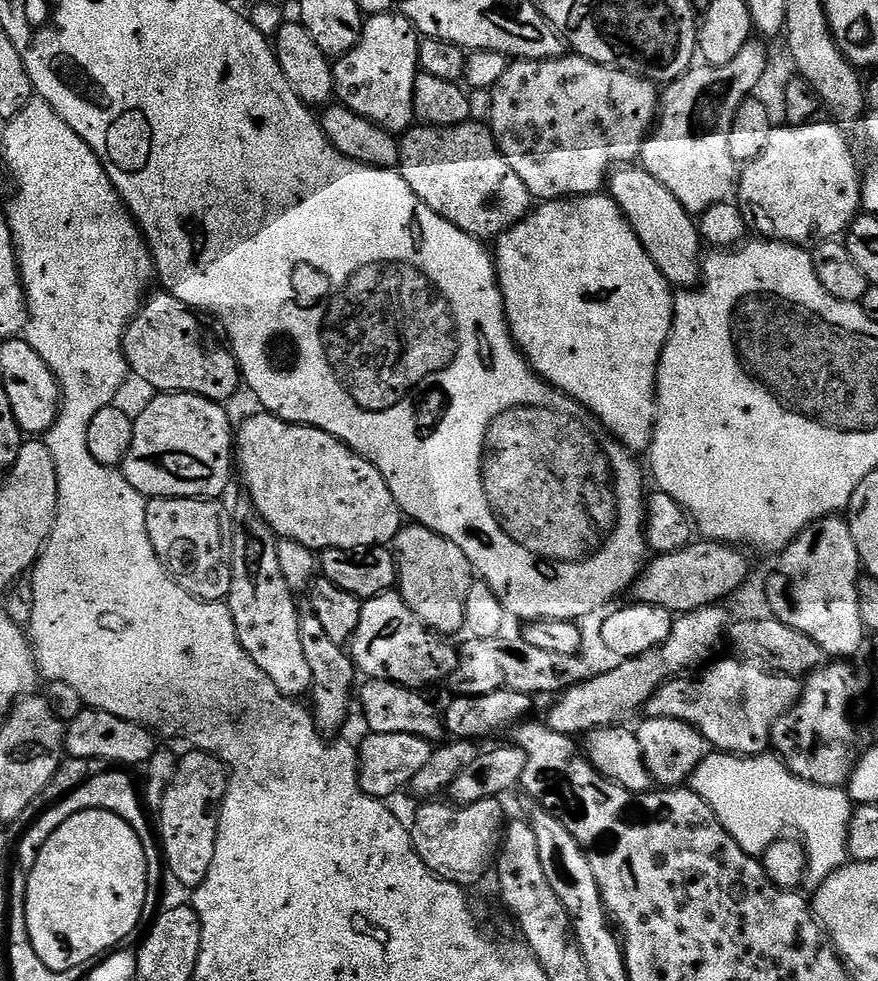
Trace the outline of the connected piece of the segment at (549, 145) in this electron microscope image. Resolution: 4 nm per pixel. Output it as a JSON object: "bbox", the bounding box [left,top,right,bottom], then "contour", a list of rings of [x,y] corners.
{"bbox":[487,54,658,202],"contour":[[[565,54],[553,60],[513,59],[509,63],[506,74],[502,74],[502,78],[498,78],[498,82],[490,91],[492,93],[492,105],[490,106],[487,123],[491,127],[492,136],[496,140],[498,150],[506,158],[506,162],[510,162],[514,174],[518,174],[518,178],[522,178],[526,190],[530,190],[530,194],[540,202],[566,200],[573,196],[597,195],[605,187],[606,181],[613,170],[639,161],[644,141],[648,139],[648,134],[652,131],[654,121],[658,115],[658,88],[653,81],[643,80],[640,76],[623,72],[617,68],[607,68],[598,62],[590,62],[586,58],[575,54]]]}

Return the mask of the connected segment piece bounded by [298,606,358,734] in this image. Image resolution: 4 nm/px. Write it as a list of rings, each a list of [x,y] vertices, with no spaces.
[[[304,606],[299,611],[298,634],[302,638],[302,650],[306,654],[306,662],[310,662],[312,675],[310,711],[316,717],[316,727],[321,733],[336,734],[339,733],[336,731],[347,722],[348,711],[354,708],[354,689],[358,684],[358,679],[356,680],[358,669],[352,663],[351,655],[342,645],[328,637],[326,630],[322,627],[322,622],[318,622],[311,607]]]

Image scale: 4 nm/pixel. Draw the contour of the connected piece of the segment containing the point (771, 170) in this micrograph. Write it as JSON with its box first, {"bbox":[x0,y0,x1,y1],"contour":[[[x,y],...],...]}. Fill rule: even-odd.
{"bbox":[738,118,862,246],"contour":[[[816,118],[806,125],[790,125],[784,122],[774,126],[762,154],[758,154],[758,158],[739,169],[738,203],[744,221],[757,237],[779,240],[782,244],[812,246],[822,240],[843,237],[853,220],[861,215],[862,171],[856,165],[856,156],[840,129],[843,127],[831,119],[822,119]]]}

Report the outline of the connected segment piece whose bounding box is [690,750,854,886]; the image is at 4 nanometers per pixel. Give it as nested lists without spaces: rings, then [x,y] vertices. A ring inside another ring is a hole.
[[[719,750],[713,751],[711,754],[705,755],[704,761],[696,767],[692,772],[692,779],[690,781],[690,787],[693,792],[697,792],[706,803],[710,806],[710,810],[714,810],[716,817],[722,822],[722,826],[730,835],[734,838],[734,842],[738,842],[738,846],[742,846],[742,850],[746,850],[746,854],[760,858],[763,857],[764,852],[771,846],[776,840],[781,839],[785,835],[784,832],[789,828],[789,833],[795,834],[802,841],[804,845],[805,854],[808,856],[808,868],[807,868],[807,883],[812,883],[812,886],[819,886],[826,882],[828,878],[836,870],[841,868],[846,863],[849,863],[850,857],[848,854],[848,831],[850,830],[850,824],[852,822],[852,812],[854,809],[853,801],[850,799],[847,791],[844,788],[827,788],[826,786],[818,786],[817,784],[811,784],[809,780],[803,780],[794,775],[784,764],[783,760],[777,758],[772,754],[761,754],[759,756],[737,756],[735,754],[725,754]]]

